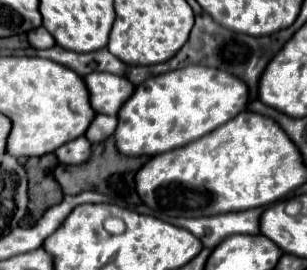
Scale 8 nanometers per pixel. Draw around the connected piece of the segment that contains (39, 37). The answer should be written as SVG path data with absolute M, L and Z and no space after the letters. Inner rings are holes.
M37 27L37 29L29 31L29 43L31 43L31 47L35 47L35 49L49 49L49 47L55 45L53 37L51 37L43 27Z

